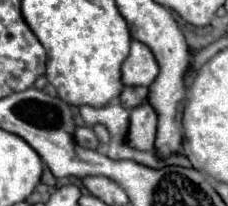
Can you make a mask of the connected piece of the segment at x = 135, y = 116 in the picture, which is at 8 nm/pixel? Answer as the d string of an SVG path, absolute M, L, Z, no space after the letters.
M149 103L131 109L127 145L139 151L151 151L157 133L157 115Z

